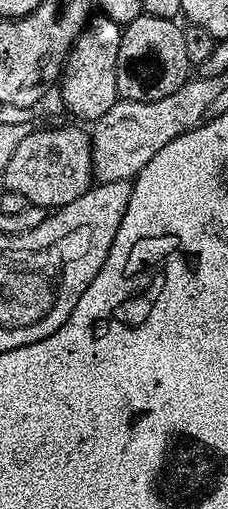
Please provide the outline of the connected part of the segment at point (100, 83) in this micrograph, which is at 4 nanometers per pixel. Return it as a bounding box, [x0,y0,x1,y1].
[59,16,122,123]

